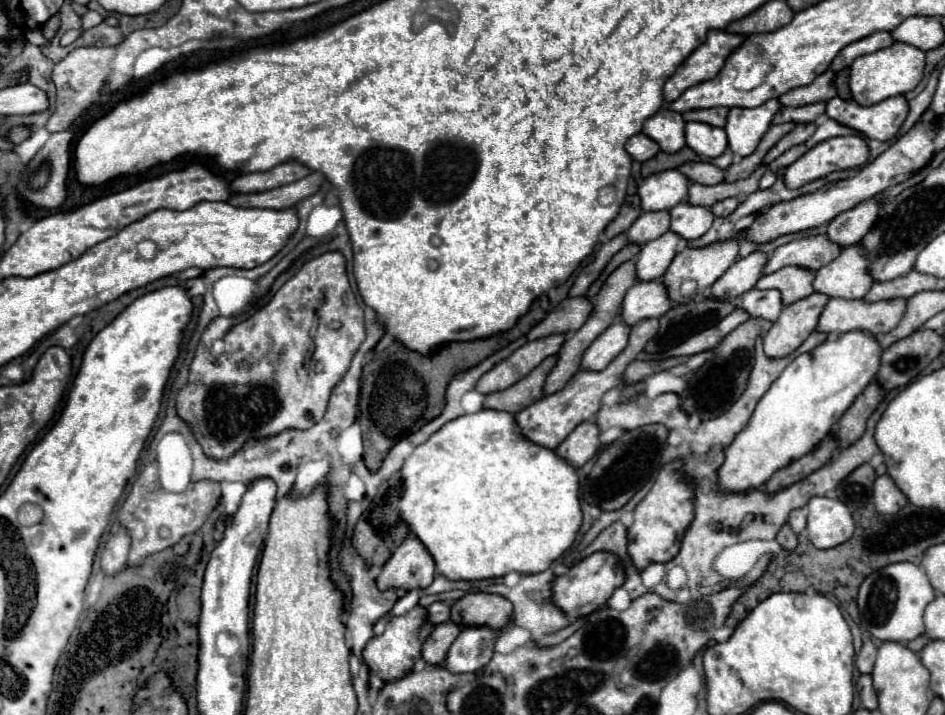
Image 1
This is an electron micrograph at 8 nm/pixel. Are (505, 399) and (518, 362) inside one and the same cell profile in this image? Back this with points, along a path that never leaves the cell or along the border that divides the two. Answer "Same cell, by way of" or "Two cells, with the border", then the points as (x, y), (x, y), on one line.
Two cells, with the border (486, 395), (513, 386), (518, 380), (525, 378), (546, 358), (557, 355)

